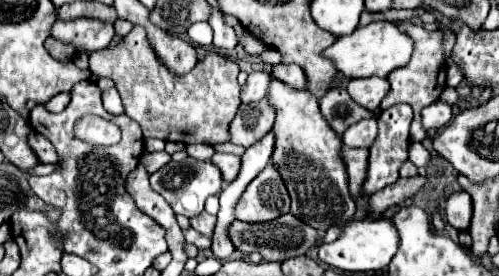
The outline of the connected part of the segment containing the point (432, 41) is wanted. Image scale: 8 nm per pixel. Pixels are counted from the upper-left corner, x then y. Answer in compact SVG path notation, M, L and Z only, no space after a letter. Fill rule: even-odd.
M399 24L399 28L409 34L415 40L415 50L413 56L409 60L407 66L393 70L393 74L387 76L391 90L389 94L383 98L381 108L389 108L393 104L405 102L413 108L415 118L411 122L411 140L413 142L423 142L427 138L423 126L421 126L421 110L425 106L431 106L431 102L437 102L443 88L445 88L445 56L443 56L443 32L435 30L435 32L427 32L423 26L415 26L415 24Z

